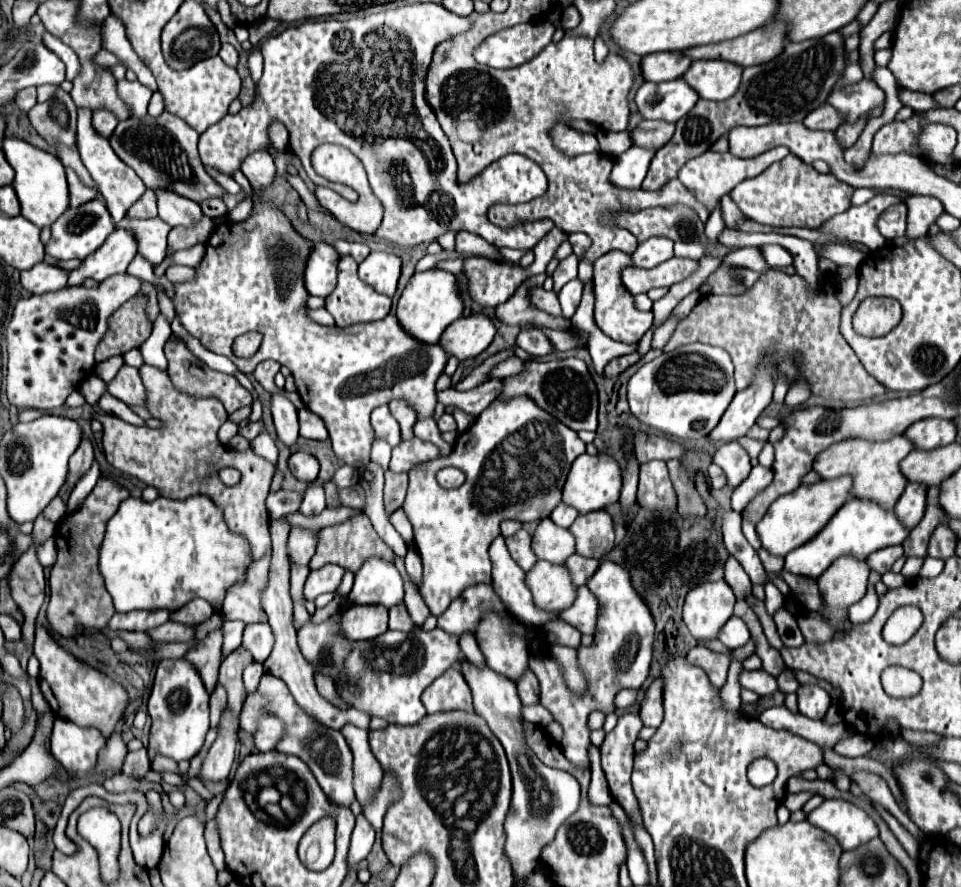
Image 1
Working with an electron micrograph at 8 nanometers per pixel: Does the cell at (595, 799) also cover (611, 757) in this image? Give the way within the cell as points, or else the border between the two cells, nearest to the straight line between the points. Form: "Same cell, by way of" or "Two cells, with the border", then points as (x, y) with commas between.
Two cells, with the border (600, 748), (601, 766), (604, 770), (614, 801)

